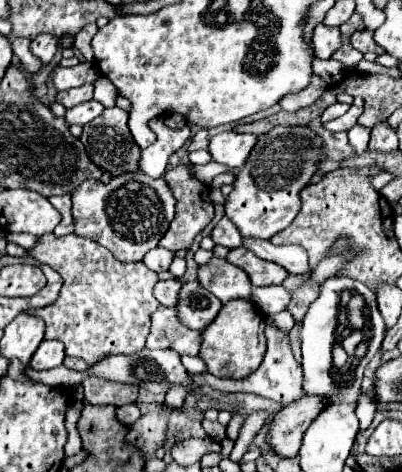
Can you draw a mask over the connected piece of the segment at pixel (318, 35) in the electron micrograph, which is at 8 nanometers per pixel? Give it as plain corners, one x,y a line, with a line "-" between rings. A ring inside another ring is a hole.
320,23
320,25
314,29
312,43
314,43
314,51
318,53
318,57
330,59
330,57
334,55
334,51
342,45
340,29
338,29
338,27
326,27
324,23

